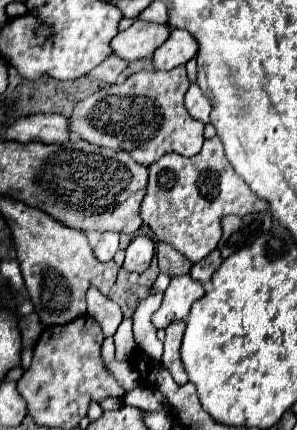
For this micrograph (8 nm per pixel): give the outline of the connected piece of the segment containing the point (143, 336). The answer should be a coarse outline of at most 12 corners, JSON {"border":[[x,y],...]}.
{"border":[[150,293],[132,317],[136,345],[162,359],[152,315],[162,293]]}

